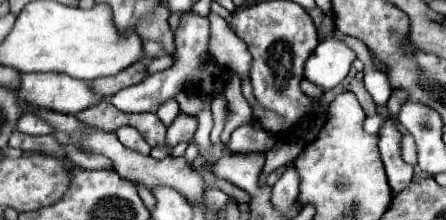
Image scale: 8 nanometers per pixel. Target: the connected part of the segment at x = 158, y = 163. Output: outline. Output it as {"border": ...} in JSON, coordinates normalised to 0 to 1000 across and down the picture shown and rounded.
{"border":[[[200,582],[200,618],[191,618],[191,636],[182,645],[182,673],[195,673],[195,682],[209,682],[213,700],[231,700],[240,709],[258,773],[267,782],[271,809],[285,809],[285,818],[303,818],[303,827],[316,827],[325,836],[330,855],[343,855],[352,836],[370,836],[370,845],[392,845],[397,873],[406,873],[415,900],[424,900],[424,918],[446,918],[446,900],[455,891],[455,809],[428,764],[428,745],[415,736],[415,718],[388,718],[388,709],[374,709],[365,727],[348,727],[339,709],[321,709],[312,691],[294,691],[285,673],[271,664],[271,645],[258,627],[258,609],[240,609],[231,591],[213,591],[213,582]]]}

